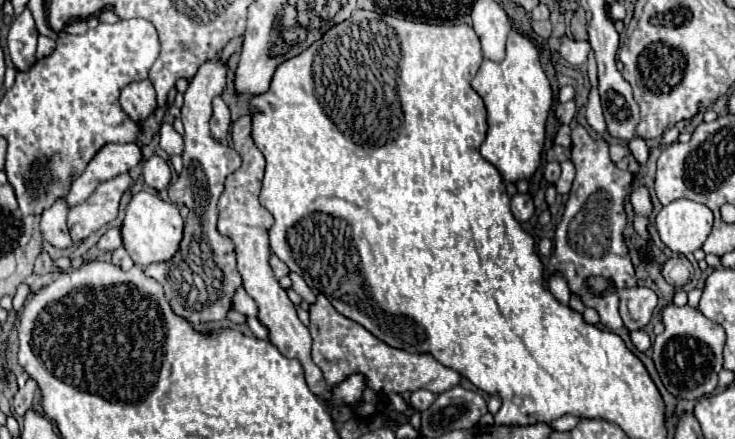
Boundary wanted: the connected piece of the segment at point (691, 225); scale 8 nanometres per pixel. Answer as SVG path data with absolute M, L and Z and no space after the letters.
M678 199L662 207L656 215L656 231L666 247L674 253L688 255L700 249L712 231L714 215L706 205Z

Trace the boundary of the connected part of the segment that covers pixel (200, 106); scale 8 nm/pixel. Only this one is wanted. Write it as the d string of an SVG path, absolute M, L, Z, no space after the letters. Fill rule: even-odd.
M216 59L198 69L184 93L184 105L180 109L180 119L184 123L184 169L178 175L178 181L168 187L168 197L172 203L186 205L190 213L186 217L184 237L176 255L170 261L150 263L144 267L146 277L152 277L162 285L170 309L192 325L224 321L236 289L242 287L242 277L236 269L234 241L226 235L220 235L216 229L218 197L224 191L224 181L242 165L242 157L234 149L226 149L214 141L208 129L208 121L212 117L212 97L220 95L224 85L226 67Z

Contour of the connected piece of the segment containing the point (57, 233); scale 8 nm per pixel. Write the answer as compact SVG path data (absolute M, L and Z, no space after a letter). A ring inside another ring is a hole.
M58 199L50 209L46 209L42 213L42 221L40 221L40 229L42 229L42 237L56 249L68 249L72 247L72 239L66 227L66 201Z

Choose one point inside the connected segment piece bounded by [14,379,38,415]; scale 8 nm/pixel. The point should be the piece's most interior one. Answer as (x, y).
(23, 400)

